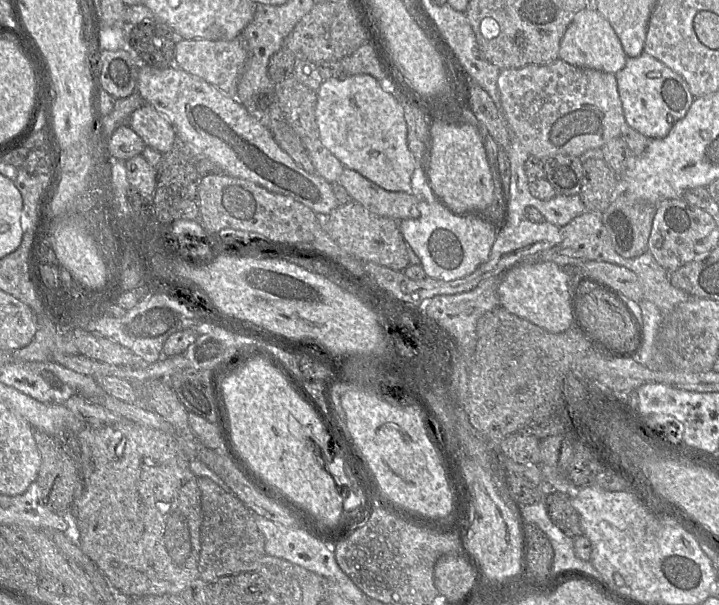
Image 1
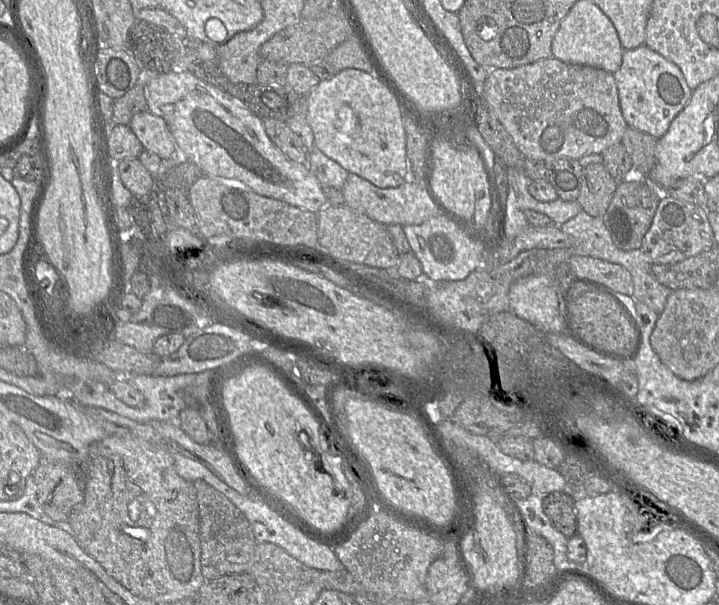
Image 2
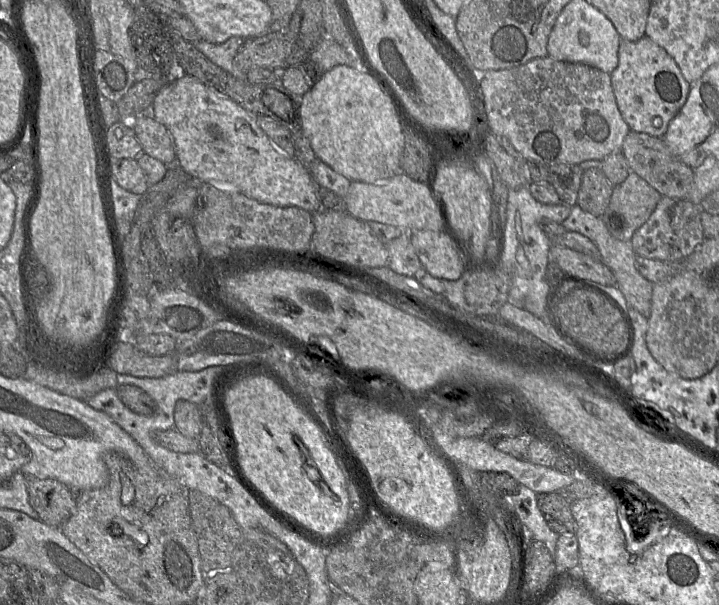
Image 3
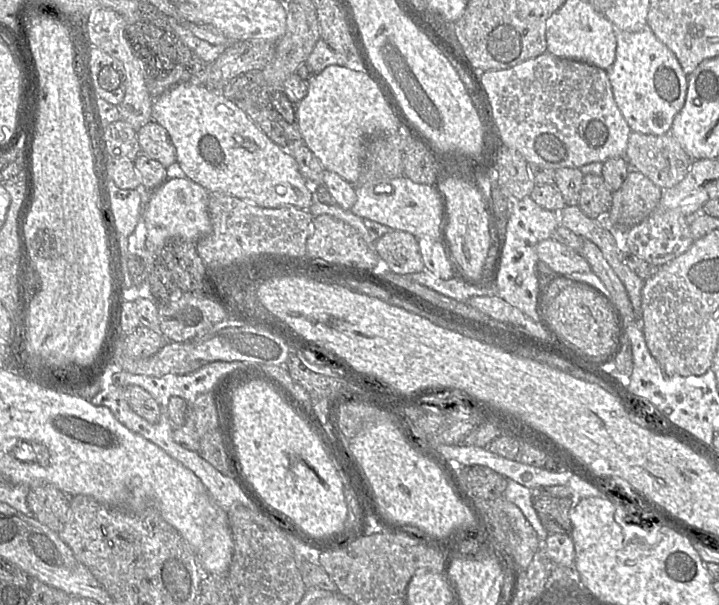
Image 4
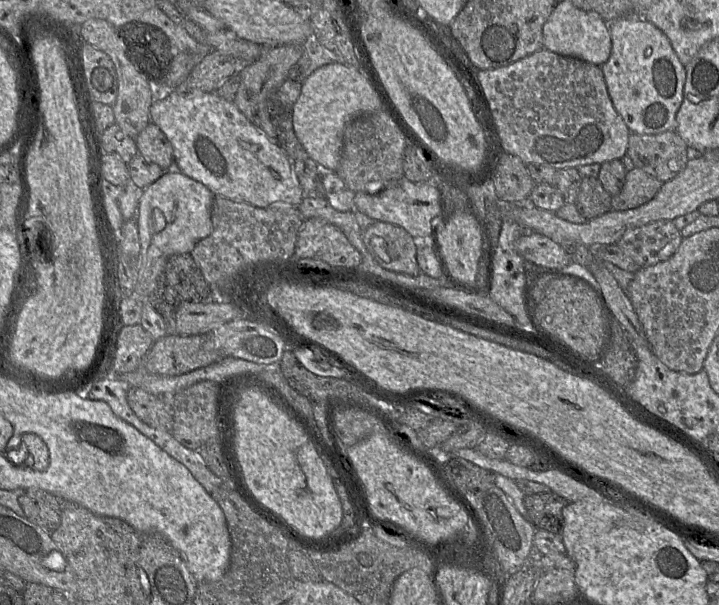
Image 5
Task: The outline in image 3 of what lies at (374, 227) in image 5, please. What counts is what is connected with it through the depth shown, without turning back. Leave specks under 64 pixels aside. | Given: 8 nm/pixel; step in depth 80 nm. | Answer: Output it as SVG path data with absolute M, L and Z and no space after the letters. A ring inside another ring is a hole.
M404 232L398 238L385 244L388 251L388 267L395 273L414 276L422 264L411 243L410 233Z

